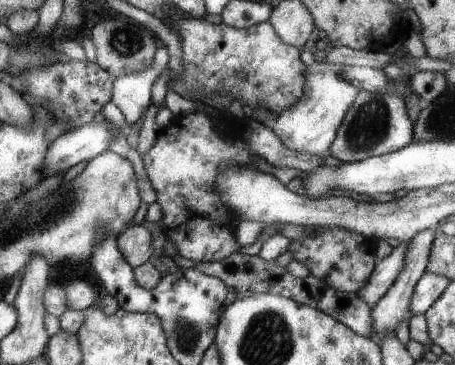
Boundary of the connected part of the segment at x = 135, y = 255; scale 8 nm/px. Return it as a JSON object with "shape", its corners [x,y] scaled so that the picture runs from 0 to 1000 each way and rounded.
{"shape":[[[292,616],[257,647],[257,666],[277,718],[297,737],[334,701],[334,647],[312,616]]]}

